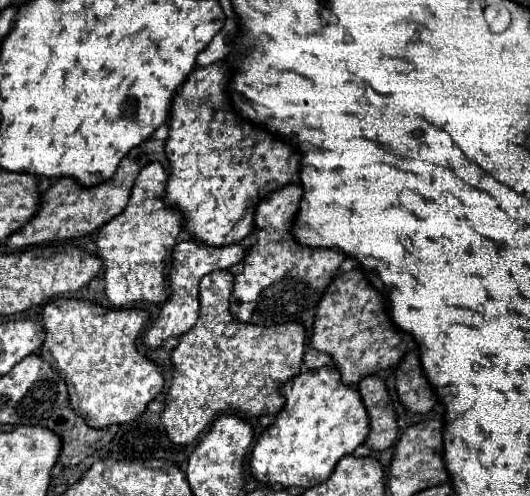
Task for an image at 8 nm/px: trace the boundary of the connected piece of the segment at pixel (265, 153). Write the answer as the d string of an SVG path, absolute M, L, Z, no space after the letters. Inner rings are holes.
M223 61L223 63L213 63L209 67L197 67L191 71L191 75L187 77L187 81L179 87L179 91L175 93L173 101L171 101L171 113L169 113L169 137L165 141L165 155L167 155L167 161L169 161L169 181L167 181L167 189L165 189L165 201L169 207L177 207L175 211L179 211L183 215L183 229L191 233L191 237L197 241L197 243L203 243L203 245L209 245L209 247L225 247L225 245L231 245L231 243L239 243L241 239L245 239L251 231L253 231L253 213L255 213L255 207L257 203L271 191L275 189L281 189L289 183L295 183L297 181L297 173L299 173L299 151L293 149L289 143L281 141L279 137L275 135L269 135L263 127L255 127L243 119L237 117L237 113L231 109L231 103L229 103L229 97L227 97L227 83L229 83L229 75L231 75L231 67Z

